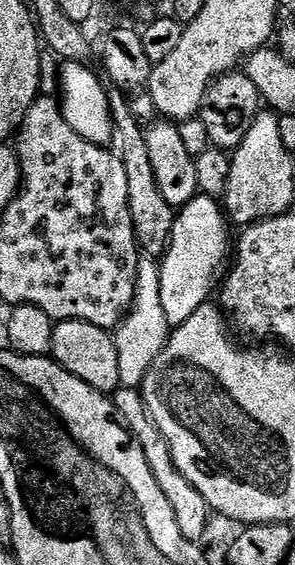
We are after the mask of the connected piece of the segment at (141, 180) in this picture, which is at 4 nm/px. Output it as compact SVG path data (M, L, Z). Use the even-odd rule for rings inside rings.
M114 86L109 87L108 101L110 102L116 148L126 168L129 189L128 205L135 230L136 245L145 257L156 260L163 257L170 246L176 212L162 198L161 191L154 182L154 170L151 169L150 154L146 147L146 134L141 124L132 116L130 100L124 90Z

